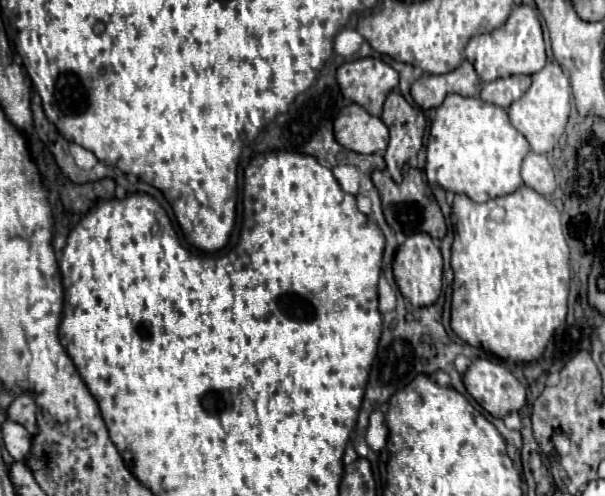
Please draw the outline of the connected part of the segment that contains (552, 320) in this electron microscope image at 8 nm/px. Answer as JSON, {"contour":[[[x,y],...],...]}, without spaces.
{"contour":[[[520,186],[508,196],[492,198],[484,204],[472,202],[466,194],[456,194],[450,218],[456,230],[452,242],[452,330],[464,342],[475,347],[479,346],[476,342],[480,342],[486,352],[506,362],[534,362],[544,352],[554,330],[566,320],[570,266],[560,212],[542,194]]]}

